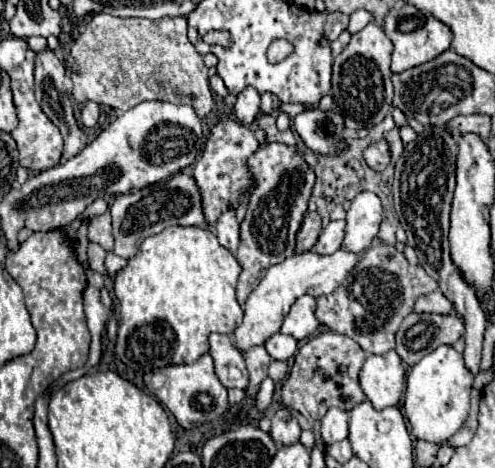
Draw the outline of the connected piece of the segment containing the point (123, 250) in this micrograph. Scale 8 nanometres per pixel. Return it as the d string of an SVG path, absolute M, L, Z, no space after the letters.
M179 172L153 186L117 196L115 202L111 204L111 212L117 214L117 224L113 228L113 236L115 236L113 252L121 258L133 258L141 246L141 238L145 240L147 236L159 234L167 226L205 226L207 224L199 186L193 180L193 176L185 172Z

